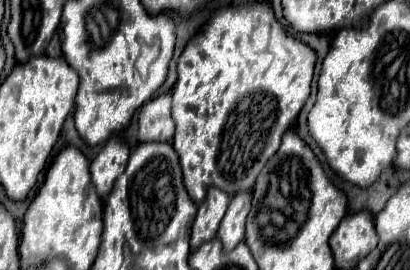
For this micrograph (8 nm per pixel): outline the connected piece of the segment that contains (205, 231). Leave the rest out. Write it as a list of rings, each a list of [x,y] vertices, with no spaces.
[[[208,189],[206,193],[206,201],[198,205],[198,213],[196,213],[196,221],[192,225],[192,235],[190,235],[190,247],[192,251],[198,249],[204,241],[210,241],[212,237],[216,237],[218,225],[226,213],[226,207],[230,203],[230,195],[224,193],[222,189]]]

